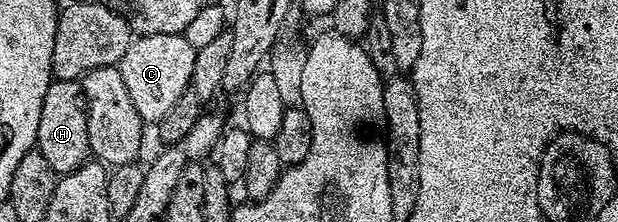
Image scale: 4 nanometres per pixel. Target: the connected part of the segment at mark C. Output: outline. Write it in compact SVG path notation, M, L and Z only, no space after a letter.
M146 34L130 42L119 68L126 92L130 92L130 100L134 100L134 106L145 123L159 123L160 118L174 108L178 96L191 87L196 52L184 34Z

